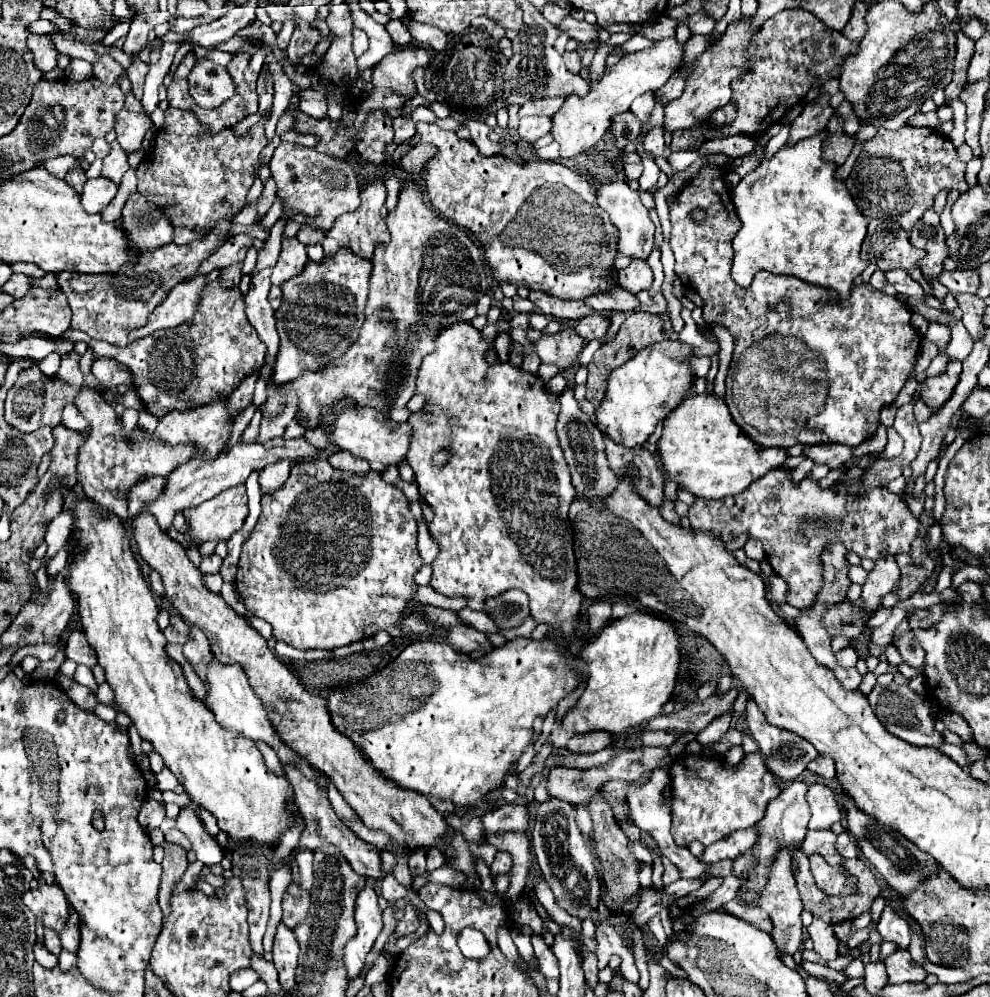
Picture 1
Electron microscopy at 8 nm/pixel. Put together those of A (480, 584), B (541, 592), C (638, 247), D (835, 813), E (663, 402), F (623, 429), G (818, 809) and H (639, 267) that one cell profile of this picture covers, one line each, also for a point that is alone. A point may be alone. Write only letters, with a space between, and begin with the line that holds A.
A B
C
D G
E F
H

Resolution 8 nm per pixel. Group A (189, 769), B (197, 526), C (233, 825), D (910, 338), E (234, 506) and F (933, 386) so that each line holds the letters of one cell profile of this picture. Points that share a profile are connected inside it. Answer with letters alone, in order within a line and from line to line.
A C
B E
D
F

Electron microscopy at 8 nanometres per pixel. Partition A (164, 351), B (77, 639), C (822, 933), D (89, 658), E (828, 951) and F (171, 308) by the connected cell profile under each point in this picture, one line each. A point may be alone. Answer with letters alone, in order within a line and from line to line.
A
B D
C E
F

